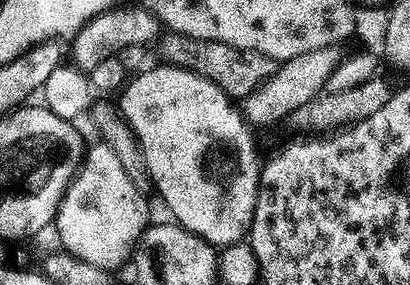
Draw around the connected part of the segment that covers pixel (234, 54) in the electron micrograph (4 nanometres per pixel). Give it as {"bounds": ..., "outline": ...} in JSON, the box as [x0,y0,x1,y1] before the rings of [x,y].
{"bounds":[157,31,276,99],"outline":[[[169,31],[161,34],[157,42],[158,49],[167,66],[176,69],[186,69],[189,73],[196,74],[210,81],[215,87],[226,92],[231,99],[247,97],[253,89],[257,89],[262,82],[267,81],[274,74],[276,63],[268,55],[260,55],[256,51],[247,49],[233,49],[224,43],[205,41],[204,39],[192,39],[179,33]]]}

